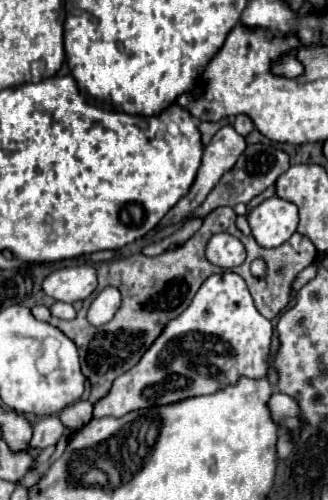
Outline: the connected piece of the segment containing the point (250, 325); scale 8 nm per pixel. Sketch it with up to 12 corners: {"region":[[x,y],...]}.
{"region":[[212,274],[94,418],[266,378],[272,324]]}

